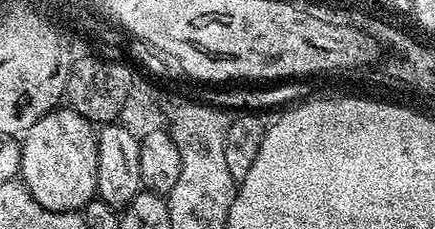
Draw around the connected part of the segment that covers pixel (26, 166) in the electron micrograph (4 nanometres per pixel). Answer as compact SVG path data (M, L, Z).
M71 108L49 110L21 139L22 171L20 180L28 192L49 210L81 211L97 195L97 140L95 127Z

